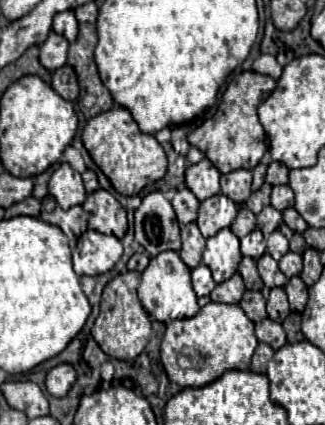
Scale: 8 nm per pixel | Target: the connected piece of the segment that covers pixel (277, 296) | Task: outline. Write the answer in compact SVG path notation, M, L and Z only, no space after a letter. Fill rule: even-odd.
M281 287L271 289L269 299L267 299L267 315L273 321L283 323L283 319L289 315L289 303L287 303L287 295Z

